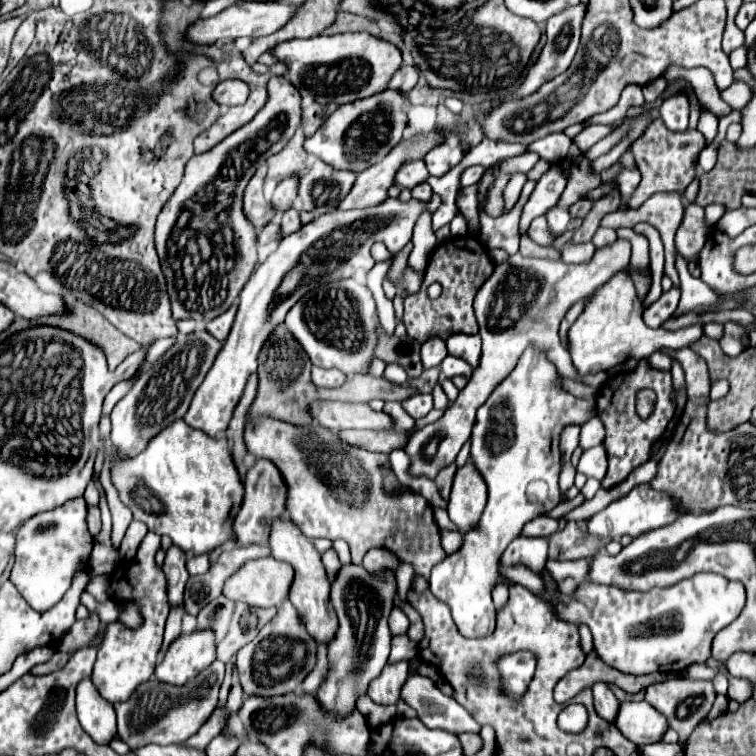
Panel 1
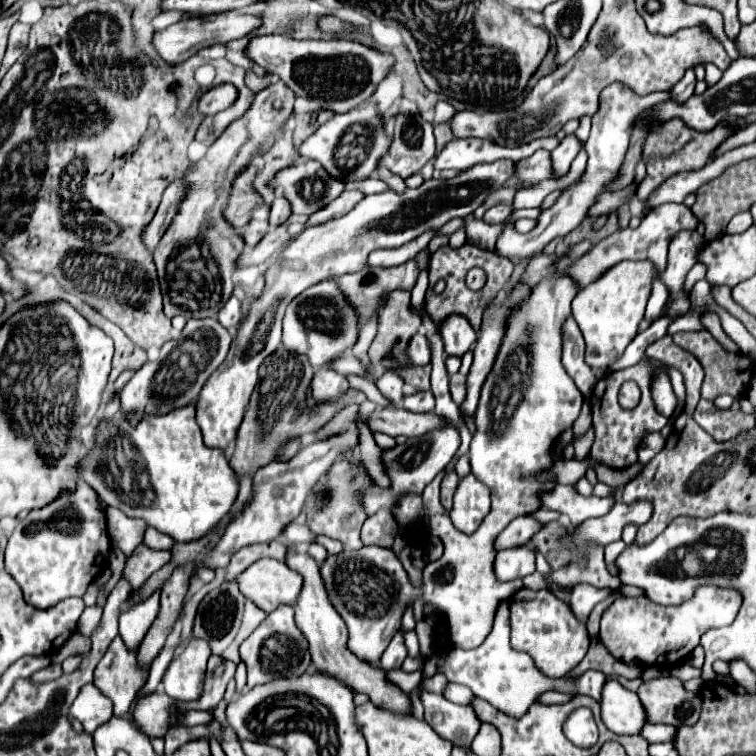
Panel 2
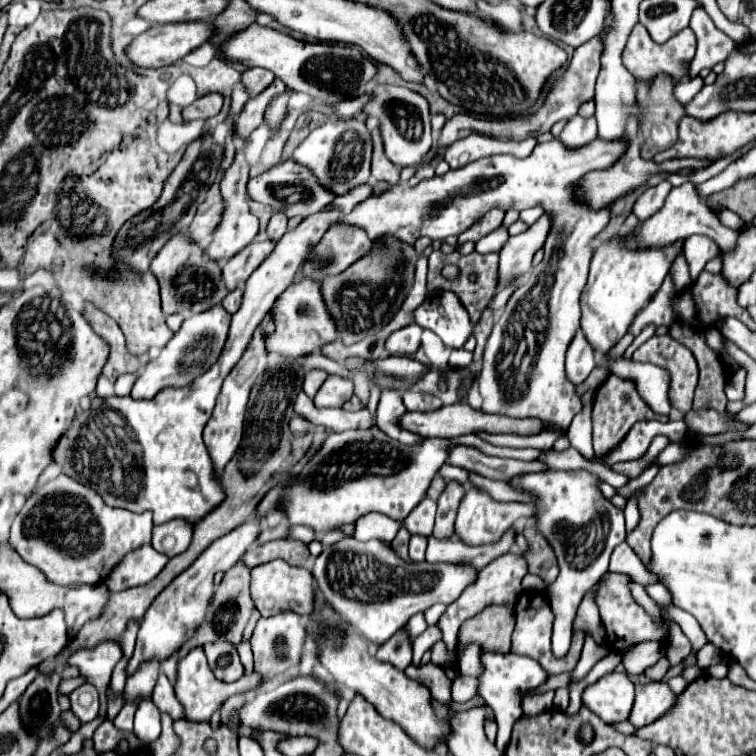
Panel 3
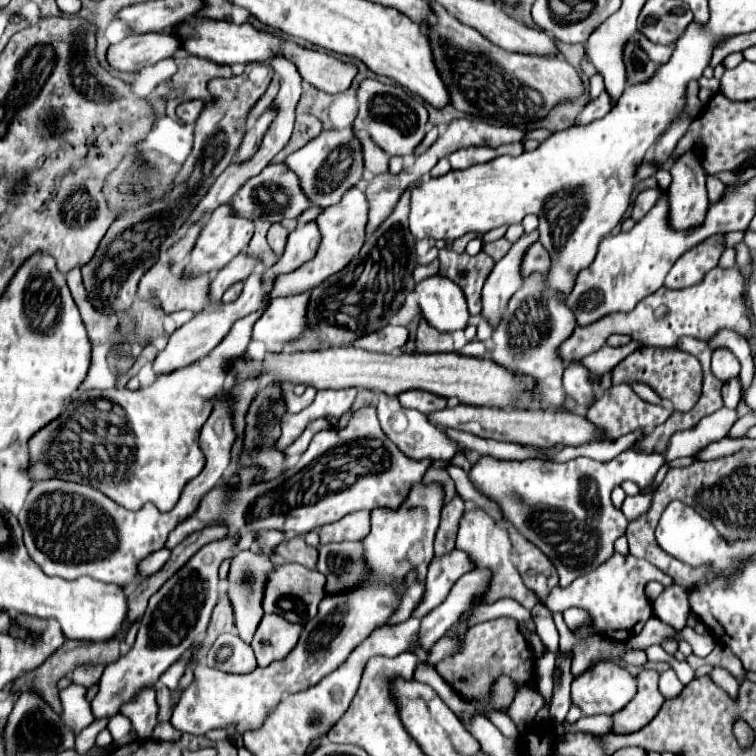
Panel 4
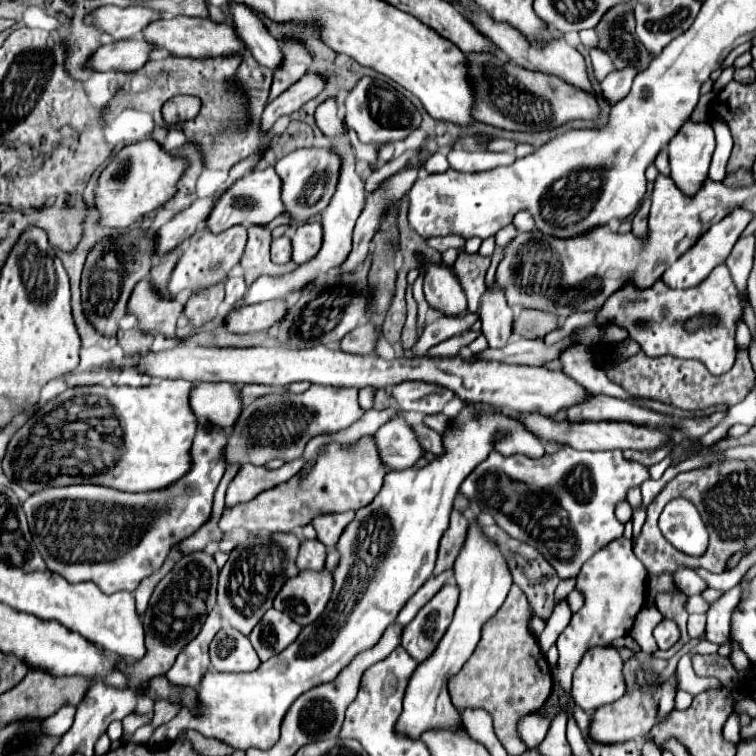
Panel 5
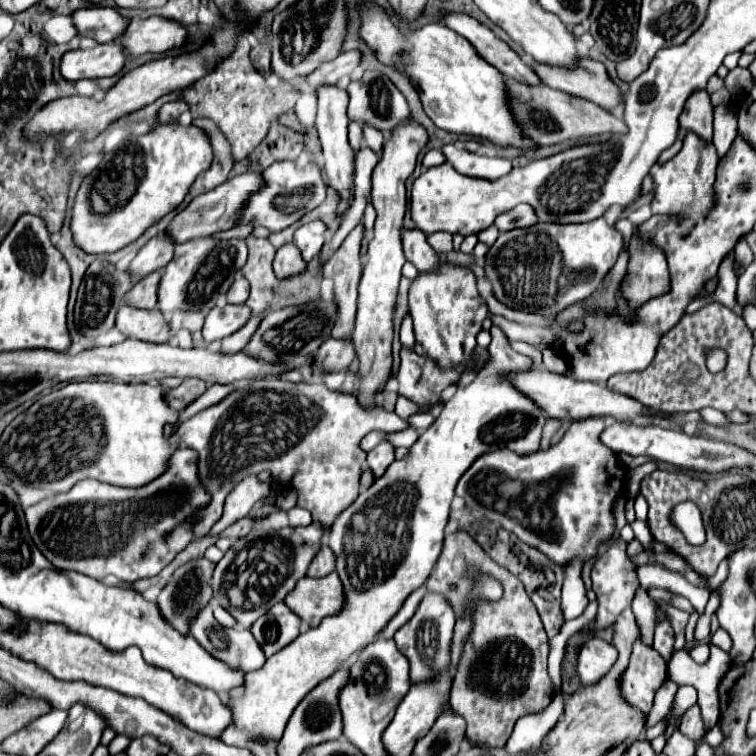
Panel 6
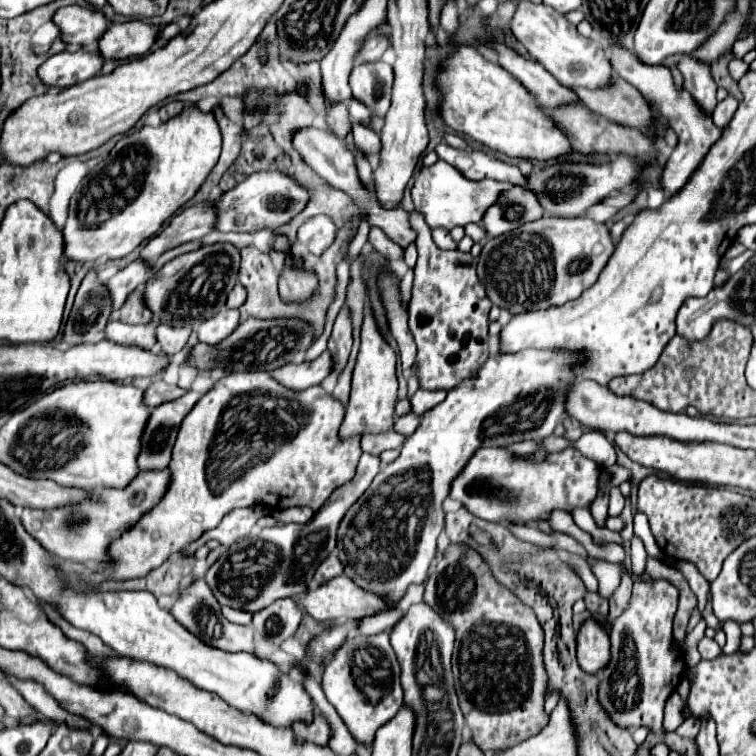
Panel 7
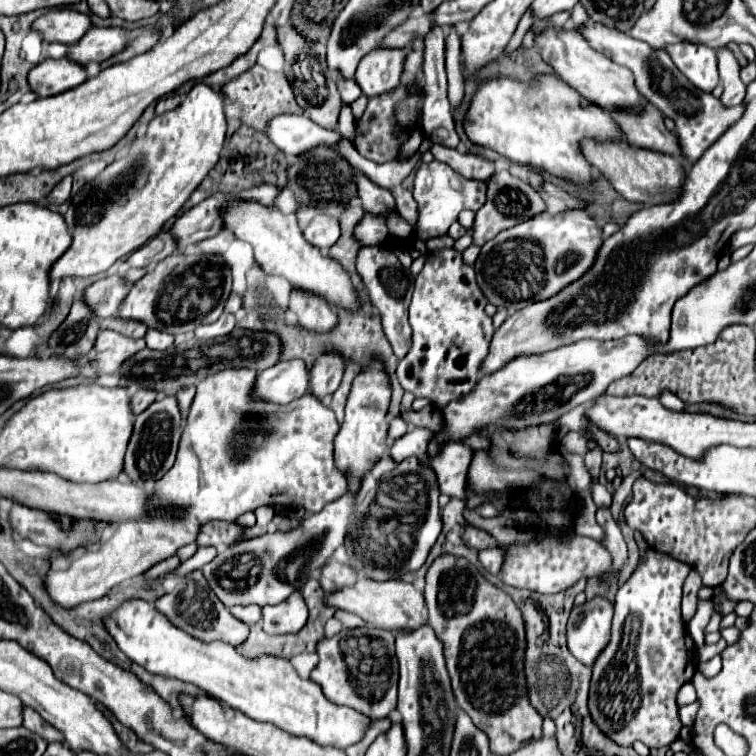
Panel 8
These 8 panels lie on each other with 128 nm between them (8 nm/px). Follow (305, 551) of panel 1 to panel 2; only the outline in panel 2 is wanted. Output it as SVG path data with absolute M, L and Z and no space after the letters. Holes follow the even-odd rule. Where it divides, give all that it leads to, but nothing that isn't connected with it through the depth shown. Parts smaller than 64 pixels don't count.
M290 548L286 564L300 572L304 578L304 586L300 592L300 598L294 606L296 610L296 626L300 628L300 632L306 636L306 640L310 642L310 654L312 654L312 664L316 666L318 672L334 676L336 680L340 680L342 684L346 684L350 690L354 692L362 692L370 698L370 702L386 712L392 714L402 714L402 716L410 716L412 714L412 700L408 698L406 692L402 692L394 682L388 680L386 670L374 666L374 664L366 664L366 660L358 660L358 656L354 656L346 644L346 636L348 636L348 628L342 620L342 616L338 616L338 612L334 612L334 606L330 604L326 590L324 590L324 582L320 578L318 572L318 564L308 556L308 554L298 554L296 548Z

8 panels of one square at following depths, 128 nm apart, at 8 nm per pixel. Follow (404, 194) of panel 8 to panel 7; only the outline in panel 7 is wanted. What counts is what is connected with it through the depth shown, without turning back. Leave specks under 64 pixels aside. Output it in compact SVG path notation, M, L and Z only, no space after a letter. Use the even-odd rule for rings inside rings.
M412 210L408 212L410 226L416 232L416 246L418 246L418 262L414 266L414 286L412 286L412 300L410 308L410 332L418 344L416 356L416 374L422 390L452 390L462 380L470 380L470 376L478 374L482 362L488 360L488 312L492 302L488 300L484 286L476 276L476 262L468 252L460 250L440 250L430 236L430 228L424 224L422 214Z

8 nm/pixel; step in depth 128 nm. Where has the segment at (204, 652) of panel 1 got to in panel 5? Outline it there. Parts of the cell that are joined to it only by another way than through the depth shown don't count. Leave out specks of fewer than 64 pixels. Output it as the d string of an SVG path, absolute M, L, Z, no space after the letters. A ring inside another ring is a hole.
M464 404L464 408L450 418L446 430L442 432L442 446L444 452L438 454L432 462L428 462L422 468L404 468L404 470L390 470L384 476L384 486L378 492L378 496L372 500L372 504L366 504L356 510L354 520L346 526L346 532L338 538L338 544L334 550L340 554L340 562L334 568L334 592L332 598L322 612L322 616L310 626L304 626L298 640L286 648L286 652L280 652L278 656L272 656L270 660L262 662L258 670L248 674L224 674L224 672L206 672L200 686L198 686L198 698L204 704L202 716L192 716L188 708L182 708L176 718L170 722L158 726L146 746L158 744L158 748L170 746L180 730L194 728L200 734L208 738L216 738L224 744L228 744L234 750L248 750L258 748L266 750L272 748L274 742L278 742L282 720L294 704L298 696L308 692L310 688L334 680L350 660L358 652L364 652L368 648L374 648L378 640L382 638L384 630L396 620L400 608L406 604L406 600L432 576L436 566L436 554L438 544L446 528L450 526L450 514L454 508L454 498L458 494L458 488L462 480L492 452L500 452L504 456L510 454L524 454L530 458L540 458L544 454L544 444L538 440L538 436L530 436L518 420L510 412L500 412L500 408L476 408L474 404Z

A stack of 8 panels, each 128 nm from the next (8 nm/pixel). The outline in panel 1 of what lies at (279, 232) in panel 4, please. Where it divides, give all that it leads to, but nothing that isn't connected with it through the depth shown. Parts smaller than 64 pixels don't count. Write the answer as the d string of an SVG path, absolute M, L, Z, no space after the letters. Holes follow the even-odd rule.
M290 176L278 184L278 188L272 194L272 208L278 212L286 212L292 208L294 198L296 198L296 186L298 186L298 176Z

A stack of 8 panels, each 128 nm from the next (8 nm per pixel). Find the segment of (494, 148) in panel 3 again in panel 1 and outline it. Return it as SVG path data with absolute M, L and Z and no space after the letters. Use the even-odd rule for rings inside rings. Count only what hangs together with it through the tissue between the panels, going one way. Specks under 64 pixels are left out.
M558 132L558 134L550 134L550 136L530 144L526 150L530 150L530 152L534 150L534 152L540 154L540 158L544 158L548 162L554 162L554 160L560 160L560 158L564 158L568 154L570 142L572 140L566 134ZM444 142L436 148L432 148L424 160L426 160L426 168L432 176L442 176L446 174L448 170L452 170L454 166L458 166L462 160L464 160L466 152L462 152L460 144L450 144L450 142Z

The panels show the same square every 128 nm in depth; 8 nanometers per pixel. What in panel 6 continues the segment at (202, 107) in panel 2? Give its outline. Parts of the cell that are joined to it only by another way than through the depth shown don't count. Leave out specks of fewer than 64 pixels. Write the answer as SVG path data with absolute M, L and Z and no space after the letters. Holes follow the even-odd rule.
M183 100L167 102L158 112L161 124L169 124L172 120L176 120L183 112L188 111L189 106Z

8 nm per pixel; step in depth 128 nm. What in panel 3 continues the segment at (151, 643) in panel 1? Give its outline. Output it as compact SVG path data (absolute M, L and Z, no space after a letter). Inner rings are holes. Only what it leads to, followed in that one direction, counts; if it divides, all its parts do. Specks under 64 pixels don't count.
M170 520L154 528L152 548L172 558L182 550L186 550L190 540L192 540L192 524L186 520ZM108 690L108 720L114 720L114 716L120 712L122 706L124 706L122 694L120 696L114 696L112 690Z

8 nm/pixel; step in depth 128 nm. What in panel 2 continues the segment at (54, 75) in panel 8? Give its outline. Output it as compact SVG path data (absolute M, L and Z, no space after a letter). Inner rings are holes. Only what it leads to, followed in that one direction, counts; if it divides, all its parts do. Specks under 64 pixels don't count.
M224 12L224 14L208 14L208 16L200 16L200 18L186 18L180 20L164 30L154 32L152 36L152 44L154 50L158 52L158 56L168 62L168 64L180 64L184 60L188 60L190 56L194 56L198 50L208 48L212 44L226 44L230 40L242 38L246 34L250 34L252 30L256 30L260 26L262 18L260 16L252 16L252 14L238 14L238 12Z

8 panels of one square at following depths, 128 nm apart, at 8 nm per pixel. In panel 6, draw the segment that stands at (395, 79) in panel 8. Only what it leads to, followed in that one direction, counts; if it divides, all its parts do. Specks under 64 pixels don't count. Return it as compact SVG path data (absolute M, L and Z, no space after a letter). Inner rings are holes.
M382 74L368 84L364 80L352 80L348 84L350 104L348 116L360 124L370 124L382 132L390 132L410 116L410 108L402 92Z

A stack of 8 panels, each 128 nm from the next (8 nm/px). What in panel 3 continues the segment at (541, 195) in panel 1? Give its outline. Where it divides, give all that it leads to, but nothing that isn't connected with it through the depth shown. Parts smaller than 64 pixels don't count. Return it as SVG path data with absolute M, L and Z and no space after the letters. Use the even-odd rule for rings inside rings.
M574 116L566 128L560 134L560 140L568 146L568 148L578 148L584 146L588 142L592 142L598 136L598 128L596 128L596 120L592 118L582 118L582 116Z

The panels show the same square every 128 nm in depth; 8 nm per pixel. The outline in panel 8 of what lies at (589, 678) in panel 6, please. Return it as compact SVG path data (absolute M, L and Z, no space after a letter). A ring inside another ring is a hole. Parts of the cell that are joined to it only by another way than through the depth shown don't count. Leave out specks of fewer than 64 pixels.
M594 596L580 606L574 606L568 618L568 648L576 660L592 666L598 654L610 640L614 602L604 596Z

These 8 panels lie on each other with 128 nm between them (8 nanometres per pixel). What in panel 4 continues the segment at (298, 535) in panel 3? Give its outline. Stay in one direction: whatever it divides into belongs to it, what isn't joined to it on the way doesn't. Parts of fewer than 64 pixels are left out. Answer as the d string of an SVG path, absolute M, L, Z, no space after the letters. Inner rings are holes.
M278 530L260 532L260 534L256 534L256 540L254 540L254 548L264 548L264 550L270 550L270 548L278 546L282 538L284 538L284 534L282 534L282 532L278 532Z

